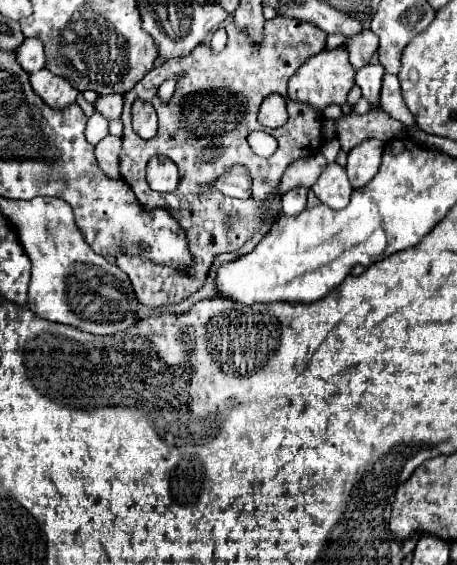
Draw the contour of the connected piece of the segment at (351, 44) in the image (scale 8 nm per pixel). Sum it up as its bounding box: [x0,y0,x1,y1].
[346,31,378,71]

